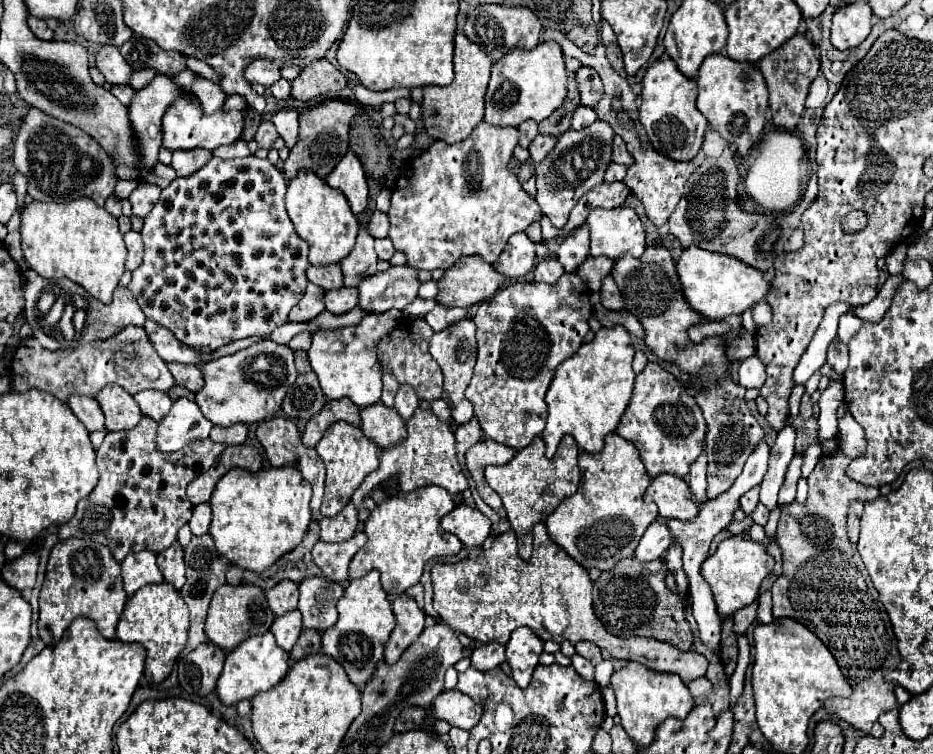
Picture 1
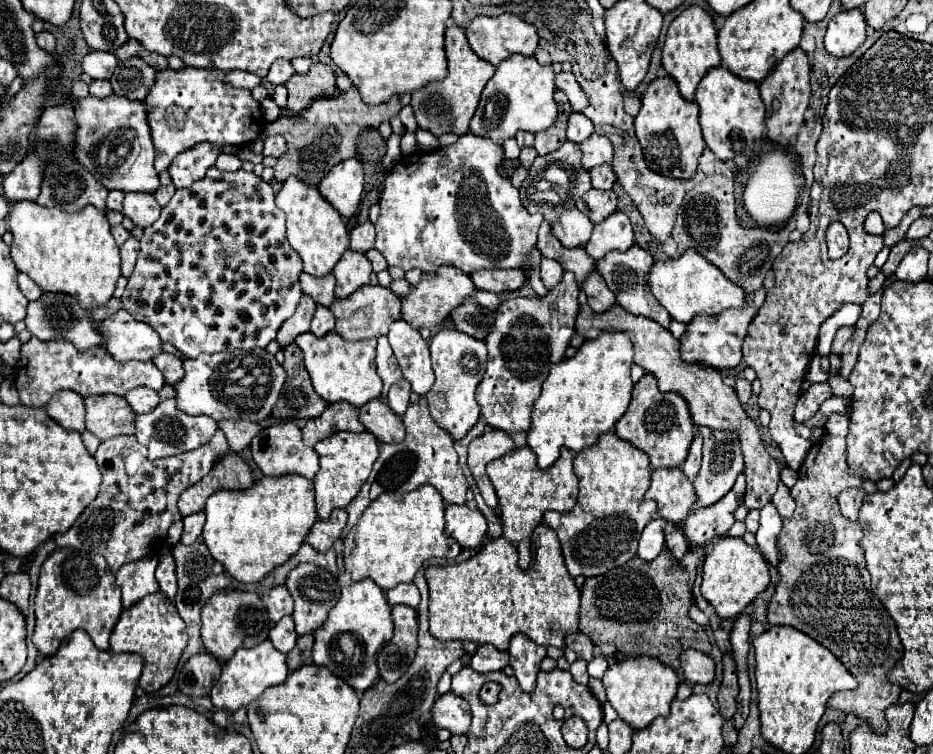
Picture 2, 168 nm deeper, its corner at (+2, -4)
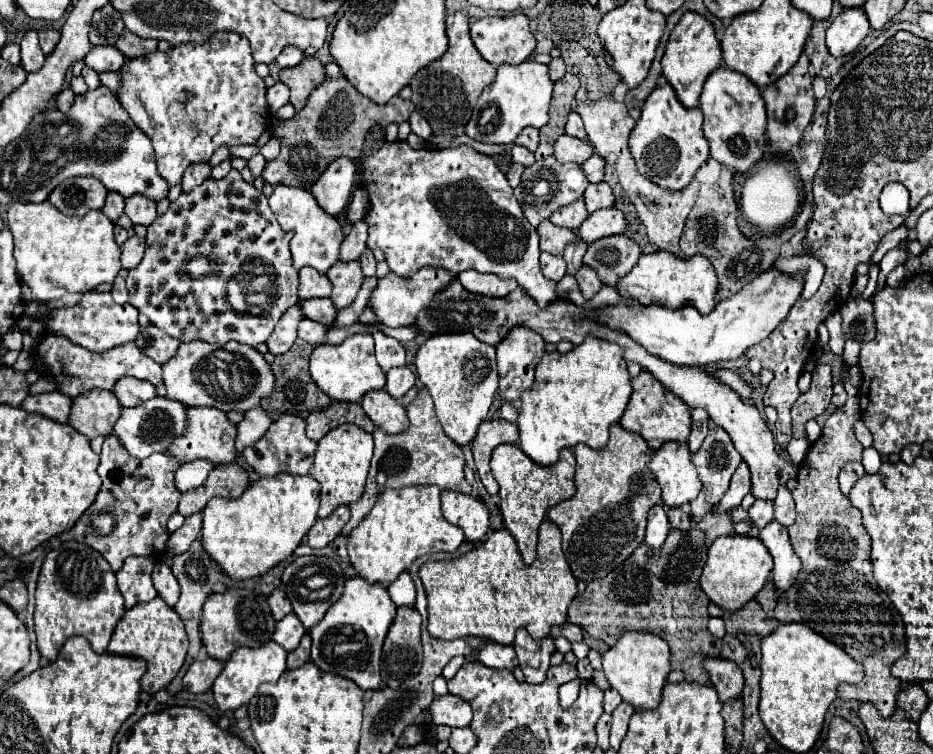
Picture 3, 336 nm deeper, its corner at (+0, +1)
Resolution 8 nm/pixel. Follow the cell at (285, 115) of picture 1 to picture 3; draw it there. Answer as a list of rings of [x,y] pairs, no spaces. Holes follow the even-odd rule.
[[[271,137],[271,139],[261,147],[261,155],[263,155],[267,161],[271,161],[271,159],[275,159],[275,157],[279,155],[279,149],[281,149],[281,141],[279,141],[277,137]]]

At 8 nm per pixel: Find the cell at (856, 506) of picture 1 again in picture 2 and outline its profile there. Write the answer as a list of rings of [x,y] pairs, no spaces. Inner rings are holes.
[[[849,488],[839,494],[839,506],[841,506],[841,512],[845,514],[845,518],[857,520],[857,512],[863,504],[863,496],[865,496],[865,490],[861,490],[861,488]]]

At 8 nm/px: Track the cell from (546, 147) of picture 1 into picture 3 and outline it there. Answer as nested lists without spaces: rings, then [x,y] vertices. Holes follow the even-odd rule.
[[[513,145],[511,157],[513,157],[515,163],[521,163],[525,167],[529,167],[531,163],[535,163],[535,155],[527,147],[523,147],[523,145]]]

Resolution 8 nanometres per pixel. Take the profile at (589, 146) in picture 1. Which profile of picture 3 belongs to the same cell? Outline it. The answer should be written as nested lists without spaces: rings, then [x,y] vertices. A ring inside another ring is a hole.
[[[553,155],[541,159],[541,161],[535,161],[533,165],[529,165],[521,177],[521,183],[515,187],[515,197],[527,217],[527,221],[537,227],[543,219],[549,219],[549,215],[559,209],[559,207],[565,207],[565,205],[571,205],[573,201],[577,201],[579,197],[583,197],[585,189],[587,189],[589,181],[587,181],[587,175],[583,173],[583,169],[575,163],[559,163],[555,161]]]

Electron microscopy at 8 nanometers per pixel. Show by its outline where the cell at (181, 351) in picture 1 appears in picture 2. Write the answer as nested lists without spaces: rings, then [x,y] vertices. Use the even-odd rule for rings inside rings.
[[[119,310],[99,324],[99,334],[103,338],[105,352],[119,362],[127,360],[153,360],[161,350],[161,338],[157,332],[135,320],[127,310]]]

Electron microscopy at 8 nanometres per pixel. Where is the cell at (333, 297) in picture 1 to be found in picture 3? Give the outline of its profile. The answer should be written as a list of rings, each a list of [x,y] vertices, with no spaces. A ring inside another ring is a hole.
[[[303,319],[299,323],[299,337],[305,339],[307,343],[311,343],[311,345],[319,345],[327,337],[327,327],[323,323],[319,323],[319,321]]]

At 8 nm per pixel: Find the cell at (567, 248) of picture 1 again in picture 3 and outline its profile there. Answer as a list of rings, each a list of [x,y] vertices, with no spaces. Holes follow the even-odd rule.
[[[579,199],[575,201],[573,205],[567,205],[567,207],[561,207],[557,209],[549,219],[557,225],[557,227],[567,227],[567,229],[573,229],[577,231],[579,225],[589,217],[587,209],[585,209],[585,201]]]

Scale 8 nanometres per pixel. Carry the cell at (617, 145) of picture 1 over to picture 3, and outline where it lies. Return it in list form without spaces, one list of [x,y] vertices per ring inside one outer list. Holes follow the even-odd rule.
[[[563,135],[563,137],[557,139],[553,155],[561,163],[577,163],[577,165],[583,165],[583,161],[587,161],[587,157],[591,157],[593,151],[595,151],[595,147],[589,141]]]

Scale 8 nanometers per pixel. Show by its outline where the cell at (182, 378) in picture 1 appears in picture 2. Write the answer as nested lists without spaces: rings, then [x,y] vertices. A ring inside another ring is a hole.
[[[161,352],[161,354],[157,354],[157,356],[153,358],[153,362],[155,362],[155,366],[163,372],[167,384],[177,382],[177,378],[181,378],[181,374],[183,374],[183,362],[181,362],[181,358],[175,356],[175,354]]]

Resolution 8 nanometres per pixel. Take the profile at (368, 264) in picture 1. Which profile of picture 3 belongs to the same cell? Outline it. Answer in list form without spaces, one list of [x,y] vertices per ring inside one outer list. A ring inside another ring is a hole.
[[[337,261],[329,271],[327,271],[329,281],[333,283],[333,293],[331,299],[335,303],[337,309],[349,307],[353,303],[353,299],[357,297],[365,277],[363,271],[359,269],[359,261]]]

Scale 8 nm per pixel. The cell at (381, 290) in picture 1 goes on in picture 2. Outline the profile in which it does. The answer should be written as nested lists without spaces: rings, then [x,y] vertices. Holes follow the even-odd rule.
[[[363,286],[361,290],[357,290],[357,294],[353,294],[353,298],[333,300],[329,310],[335,316],[335,332],[345,340],[385,336],[389,326],[395,320],[401,320],[401,300],[389,288],[381,286]]]

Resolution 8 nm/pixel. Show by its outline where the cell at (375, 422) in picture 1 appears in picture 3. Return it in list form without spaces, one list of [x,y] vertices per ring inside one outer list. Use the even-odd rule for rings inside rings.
[[[385,389],[365,393],[361,399],[361,407],[379,429],[391,435],[407,431],[409,419],[407,419],[405,407],[399,405]]]

